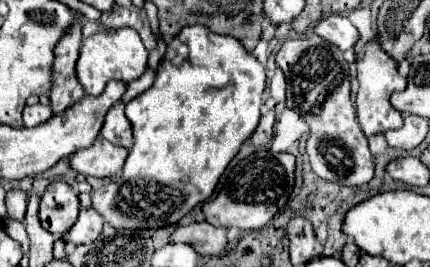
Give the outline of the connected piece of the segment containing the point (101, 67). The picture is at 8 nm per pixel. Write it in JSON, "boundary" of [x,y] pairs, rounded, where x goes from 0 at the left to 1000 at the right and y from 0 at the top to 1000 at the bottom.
{"boundary":[[[281,101],[263,124],[253,124],[253,116],[221,124],[193,154],[193,176],[188,176],[188,199],[179,221],[179,251],[174,251],[179,296],[193,318],[202,356],[235,356],[249,303],[258,303],[258,296],[309,303],[323,281],[333,281],[333,266],[342,258],[342,206],[347,206],[347,191],[337,184],[328,139],[305,101]]]}

